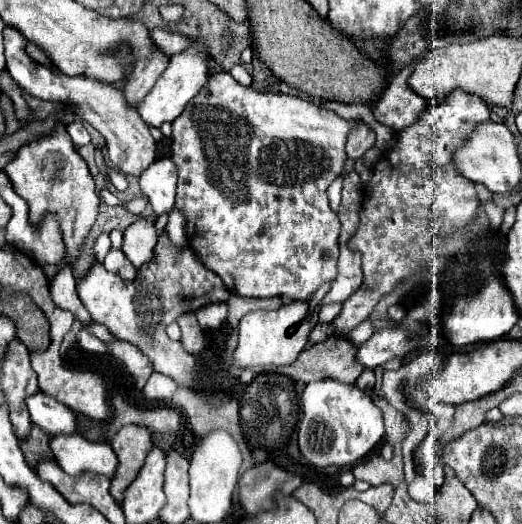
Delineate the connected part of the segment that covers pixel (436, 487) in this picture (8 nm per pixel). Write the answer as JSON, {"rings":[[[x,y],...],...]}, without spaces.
{"rings":[[[434,431],[418,441],[412,451],[404,449],[402,441],[402,463],[404,463],[404,479],[408,485],[408,493],[416,503],[434,503],[434,495],[440,491],[444,483],[444,469],[440,463],[440,447],[434,445]]]}

